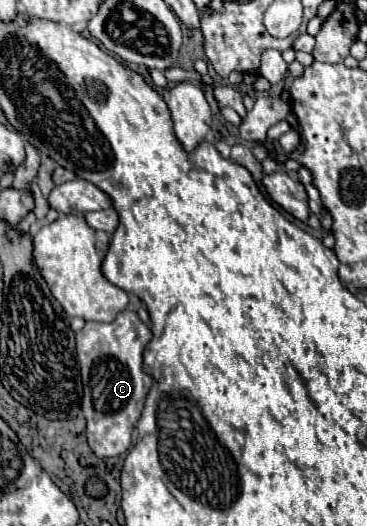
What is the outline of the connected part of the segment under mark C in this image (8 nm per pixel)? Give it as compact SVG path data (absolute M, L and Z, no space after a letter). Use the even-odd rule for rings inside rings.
M124 309L112 323L86 321L76 333L76 353L84 385L82 413L86 419L86 439L96 457L116 457L132 445L132 433L152 387L152 375L144 373L142 357L150 339L150 327L130 309Z

